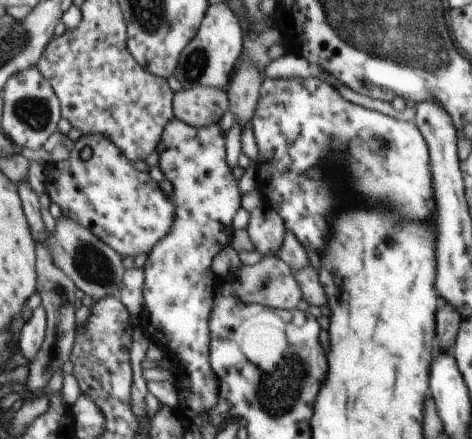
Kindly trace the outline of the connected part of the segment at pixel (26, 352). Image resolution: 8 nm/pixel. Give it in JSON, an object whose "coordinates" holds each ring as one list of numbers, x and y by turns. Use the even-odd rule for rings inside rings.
{"coordinates":[[37,307,30,319,24,324,18,340,21,353,29,360,29,364,37,358,41,348,43,348,47,330,48,318,45,308]]}

